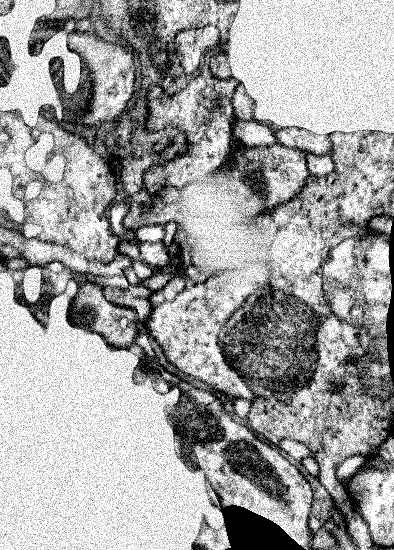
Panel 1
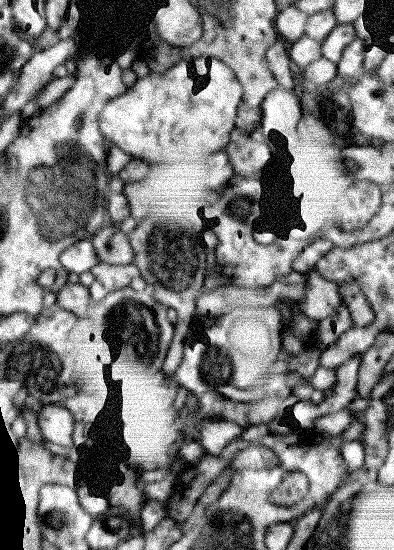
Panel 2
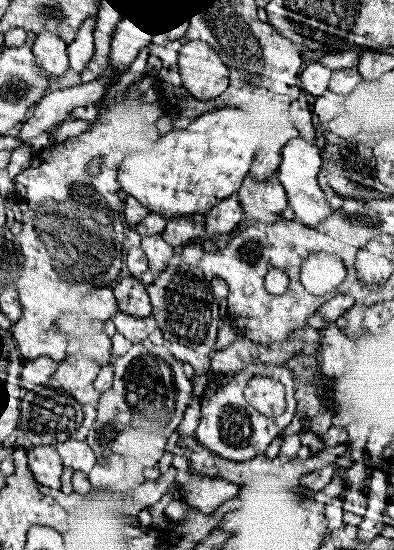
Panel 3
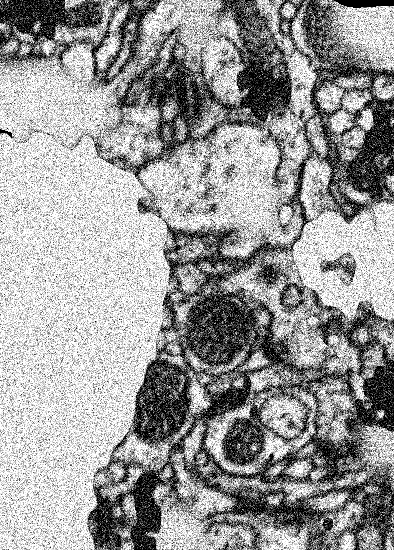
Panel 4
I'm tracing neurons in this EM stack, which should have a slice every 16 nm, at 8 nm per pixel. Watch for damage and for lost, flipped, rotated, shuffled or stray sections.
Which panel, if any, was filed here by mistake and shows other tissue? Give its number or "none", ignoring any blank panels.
1

